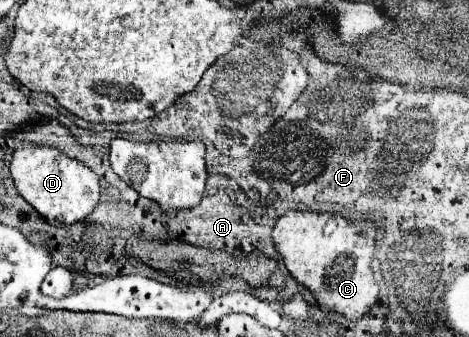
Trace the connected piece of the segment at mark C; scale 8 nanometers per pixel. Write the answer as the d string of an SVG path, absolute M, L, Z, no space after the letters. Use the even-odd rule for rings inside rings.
M291 211L273 227L273 245L291 277L307 287L323 313L339 313L351 321L371 311L379 287L369 267L377 227L369 221L351 223L331 213Z

